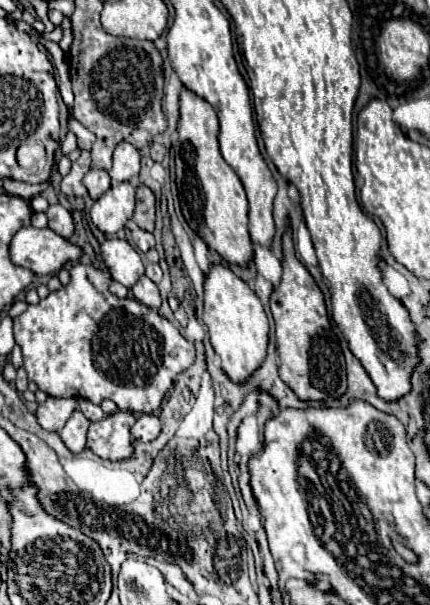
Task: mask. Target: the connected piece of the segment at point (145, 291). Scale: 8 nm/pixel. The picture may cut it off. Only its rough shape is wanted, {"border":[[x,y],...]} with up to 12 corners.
{"border":[[142,275],[132,287],[134,297],[148,305],[160,307],[158,287]]}

